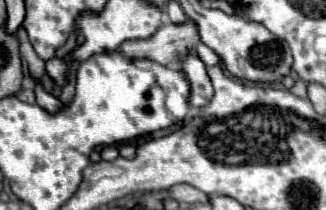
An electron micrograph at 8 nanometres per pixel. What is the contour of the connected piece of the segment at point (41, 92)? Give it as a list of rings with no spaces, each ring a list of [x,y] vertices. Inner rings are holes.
[[[37,81],[37,87],[35,87],[35,95],[37,95],[37,105],[41,109],[45,109],[47,113],[57,113],[59,111],[61,101],[57,97],[53,97],[51,93],[47,93],[39,81]]]

